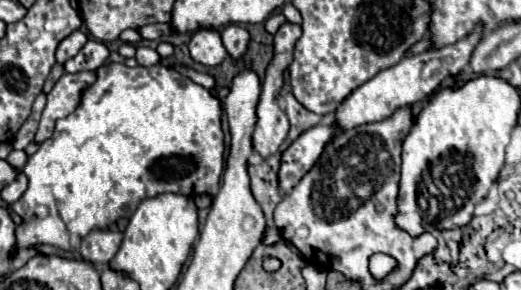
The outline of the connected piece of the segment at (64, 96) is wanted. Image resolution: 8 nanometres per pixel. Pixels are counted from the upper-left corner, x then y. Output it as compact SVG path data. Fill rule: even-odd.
M76 72L76 74L64 74L56 82L52 92L48 94L48 102L42 112L42 120L34 138L36 144L42 144L46 138L52 136L56 120L66 118L68 114L72 114L72 110L76 110L82 90L86 90L94 80L96 80L94 72Z

